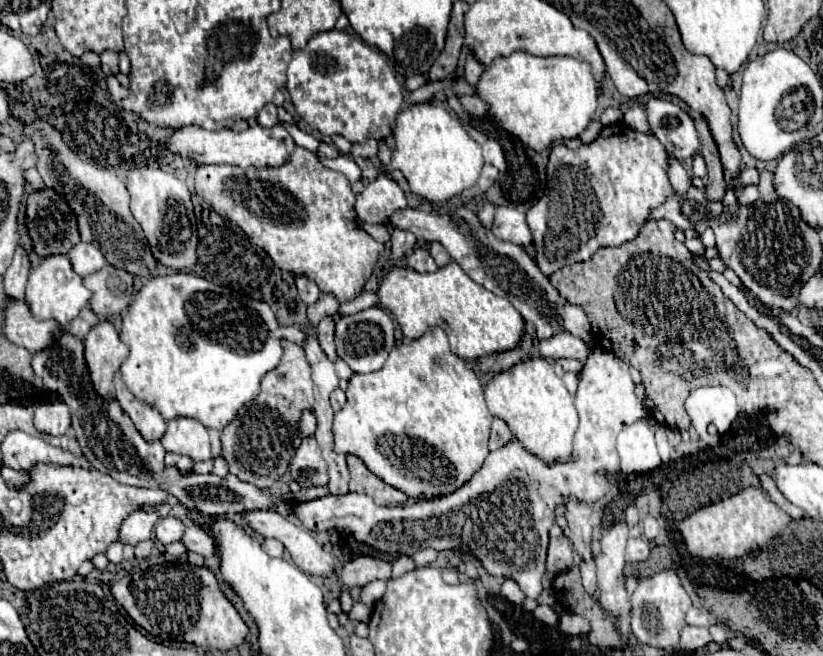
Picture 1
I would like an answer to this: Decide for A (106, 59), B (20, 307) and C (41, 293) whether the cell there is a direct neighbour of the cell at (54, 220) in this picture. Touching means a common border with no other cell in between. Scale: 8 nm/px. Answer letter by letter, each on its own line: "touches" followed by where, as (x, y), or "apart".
A: apart
B: apart
C: touches (54, 254)

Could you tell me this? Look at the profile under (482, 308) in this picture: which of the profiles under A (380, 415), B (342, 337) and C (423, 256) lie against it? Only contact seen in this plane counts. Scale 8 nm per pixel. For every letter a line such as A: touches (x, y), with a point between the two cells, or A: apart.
A: touches (447, 339)
B: touches (387, 311)
C: touches (418, 271)

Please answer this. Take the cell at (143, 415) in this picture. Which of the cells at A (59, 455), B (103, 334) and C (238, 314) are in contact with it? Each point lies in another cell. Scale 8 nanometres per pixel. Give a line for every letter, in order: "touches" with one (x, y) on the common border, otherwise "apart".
A: apart
B: touches (114, 385)
C: touches (141, 400)

